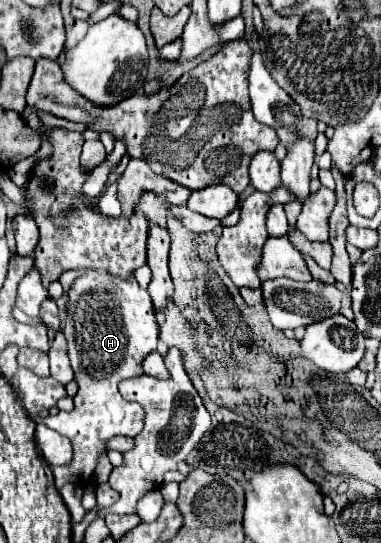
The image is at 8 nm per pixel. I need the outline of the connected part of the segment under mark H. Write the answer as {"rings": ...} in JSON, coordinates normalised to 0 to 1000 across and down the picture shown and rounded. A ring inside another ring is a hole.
{"rings":[[[226,499],[178,536],[178,584],[168,591],[168,613],[178,624],[194,702],[205,705],[205,724],[194,727],[194,757],[115,772],[121,786],[173,801],[194,823],[189,853],[142,864],[152,901],[168,890],[220,893],[241,882],[257,838],[278,831],[278,808],[294,801],[352,805],[373,794],[378,757],[362,742],[341,742],[315,727],[310,705],[320,698],[373,691],[367,669],[394,646],[409,643],[420,606],[404,584],[394,543],[362,525],[352,510],[294,514],[278,499]]]}

